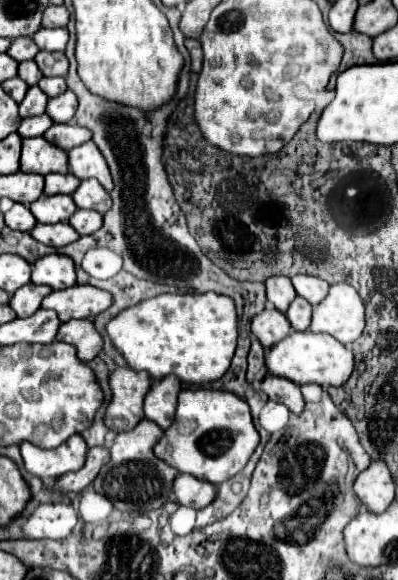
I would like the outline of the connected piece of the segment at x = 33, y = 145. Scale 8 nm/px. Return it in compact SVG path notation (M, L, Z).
M42 136L40 138L26 138L22 142L22 158L20 158L22 172L34 174L66 174L68 172L68 156L62 148L48 144Z

